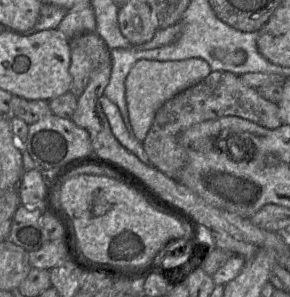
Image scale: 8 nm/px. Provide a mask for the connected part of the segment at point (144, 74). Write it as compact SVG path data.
M200 58L180 61L138 61L130 70L125 83L129 121L135 138L143 142L158 109L180 92L204 80L211 72L209 64Z

